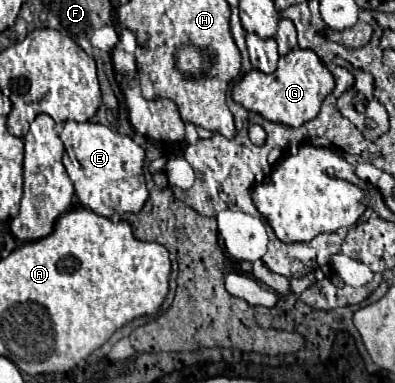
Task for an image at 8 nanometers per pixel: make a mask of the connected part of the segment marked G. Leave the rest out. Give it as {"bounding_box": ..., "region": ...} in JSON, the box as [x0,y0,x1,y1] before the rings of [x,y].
{"bounding_box":[232,48,334,128],"region":[[[294,48],[278,60],[274,74],[264,74],[260,70],[250,70],[232,88],[232,100],[242,104],[246,110],[262,114],[266,120],[298,128],[304,122],[318,116],[324,98],[334,90],[334,76],[322,64],[322,60],[312,50]]]}

